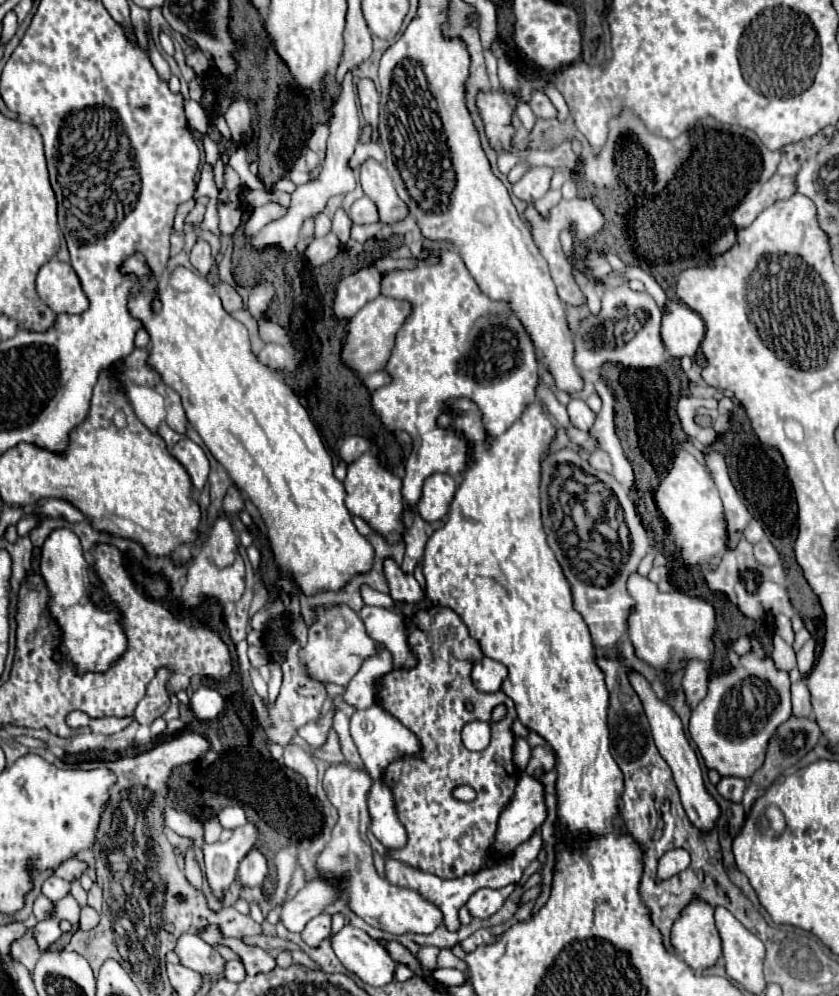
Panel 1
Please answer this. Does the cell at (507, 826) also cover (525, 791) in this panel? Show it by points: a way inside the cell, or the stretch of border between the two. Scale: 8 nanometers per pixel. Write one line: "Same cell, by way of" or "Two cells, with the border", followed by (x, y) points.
Same cell, by way of (515, 815)

